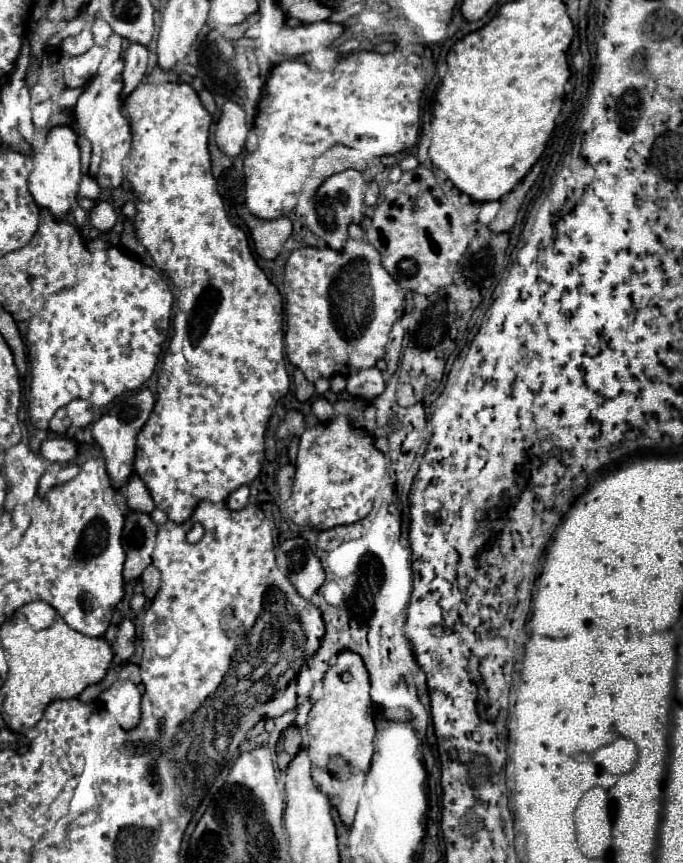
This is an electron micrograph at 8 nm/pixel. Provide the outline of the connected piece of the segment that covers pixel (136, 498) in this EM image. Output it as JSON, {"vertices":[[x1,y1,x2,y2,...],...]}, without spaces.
{"vertices":[[132,473,126,487,124,487,124,497,126,497,126,503,128,507,132,509,138,509,138,511,144,511,144,513,150,513,156,509,152,497,150,497,150,491,146,487,146,483,138,477,138,473]]}

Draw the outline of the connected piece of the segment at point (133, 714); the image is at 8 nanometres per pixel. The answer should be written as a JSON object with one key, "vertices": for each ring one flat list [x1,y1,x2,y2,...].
{"vertices":[[124,681,114,691,110,707,116,711,116,721,122,729,134,729,140,723,142,711,140,711,140,691,134,683]]}

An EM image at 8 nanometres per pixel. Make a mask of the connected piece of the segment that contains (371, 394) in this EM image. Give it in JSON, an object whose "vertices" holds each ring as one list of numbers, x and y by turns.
{"vertices":[[378,367,356,371,352,377,348,377,348,387,346,387,350,395,362,397,368,401,376,399,380,393,384,393,384,389,386,389,386,383]]}

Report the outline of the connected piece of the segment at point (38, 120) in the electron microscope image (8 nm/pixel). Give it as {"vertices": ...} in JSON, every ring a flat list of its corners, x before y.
{"vertices":[[44,101,44,103,38,103,32,107,32,123,36,129,46,129,48,127,48,119,50,119,50,113,52,113,52,107,56,103,54,101]]}

